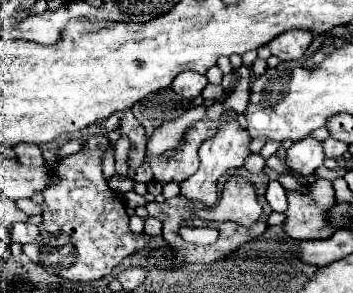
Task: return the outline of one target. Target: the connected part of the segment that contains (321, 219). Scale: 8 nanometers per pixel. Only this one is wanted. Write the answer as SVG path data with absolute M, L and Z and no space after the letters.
M316 180L308 186L308 194L288 192L288 210L284 220L286 236L294 240L324 240L330 238L326 212L334 206L334 188L330 180Z

